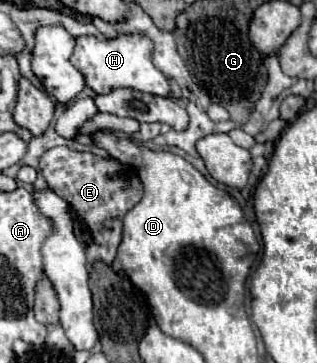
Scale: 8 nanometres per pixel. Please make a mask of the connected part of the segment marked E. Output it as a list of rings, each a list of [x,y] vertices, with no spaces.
[[[52,147],[52,149],[48,149],[40,157],[40,171],[42,171],[48,187],[54,193],[58,193],[60,197],[64,197],[64,201],[68,201],[70,209],[78,215],[78,219],[90,229],[92,243],[86,247],[88,263],[92,265],[96,261],[104,261],[106,265],[112,265],[112,261],[116,257],[118,241],[122,239],[122,217],[126,215],[126,211],[130,211],[142,199],[142,183],[140,183],[140,179],[126,165],[120,165],[120,161],[116,161],[112,157],[110,159],[102,159],[102,157],[92,155],[92,153],[76,151],[76,149],[70,149],[70,147]]]

